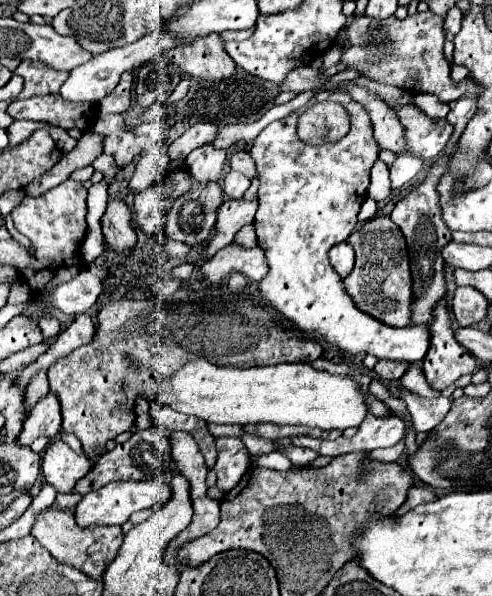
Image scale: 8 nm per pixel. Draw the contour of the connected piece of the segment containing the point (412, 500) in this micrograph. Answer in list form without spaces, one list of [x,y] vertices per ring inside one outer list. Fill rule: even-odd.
[[[413,486],[411,490],[409,490],[409,496],[407,496],[407,500],[405,500],[405,504],[395,512],[395,516],[399,518],[399,516],[403,516],[405,512],[409,512],[409,510],[413,510],[415,506],[419,506],[419,504],[425,504],[425,502],[433,502],[437,496],[431,492],[431,490],[427,490],[427,488],[417,488],[417,486]]]

